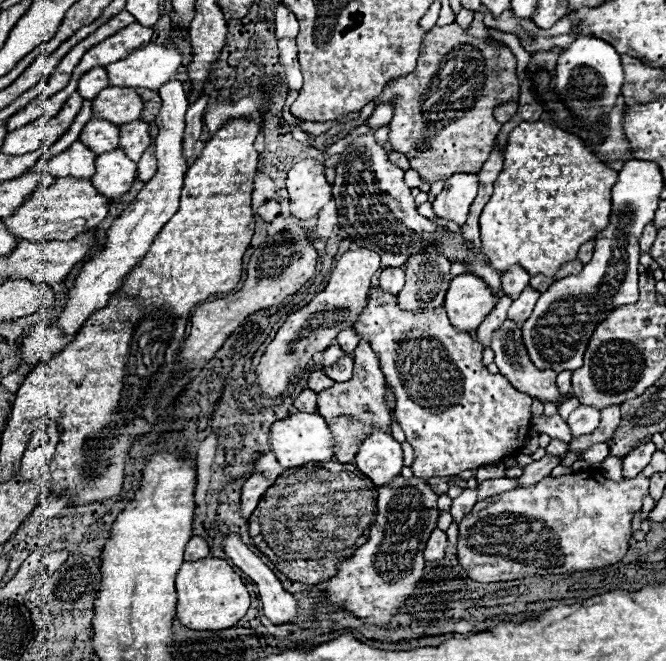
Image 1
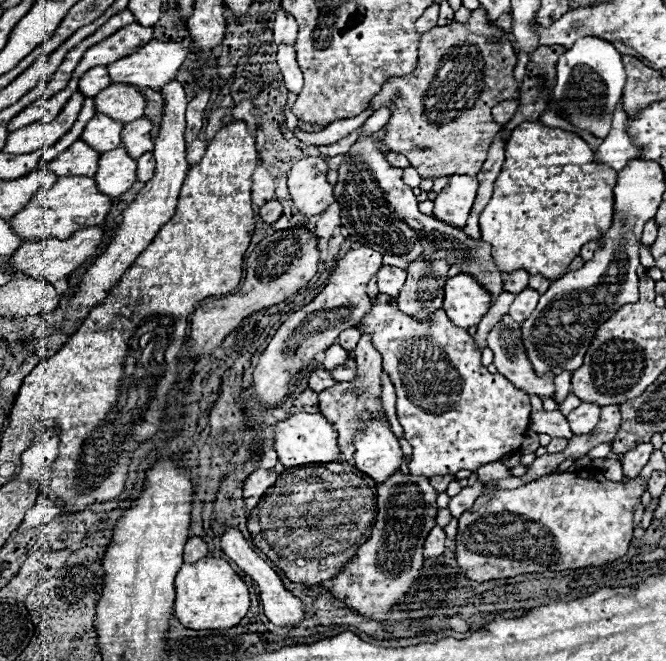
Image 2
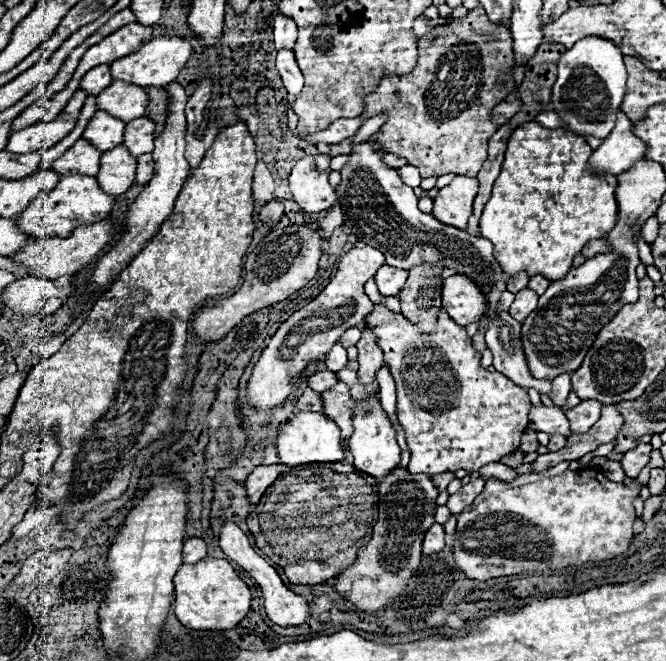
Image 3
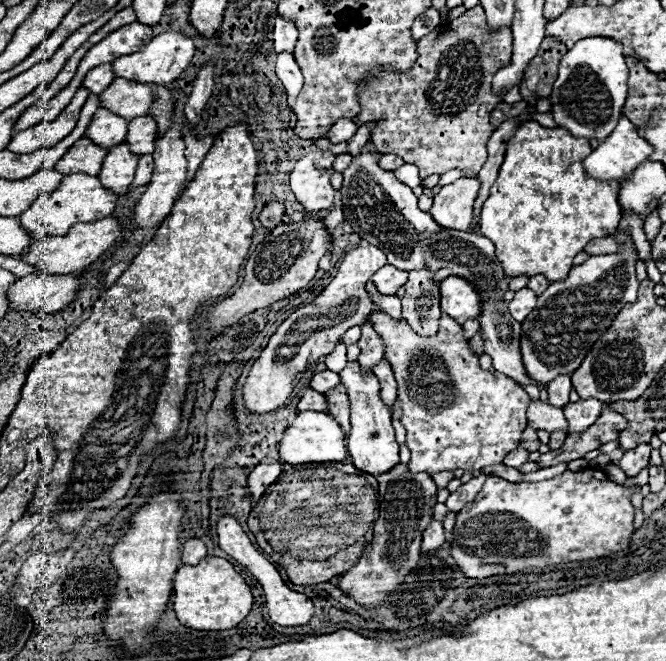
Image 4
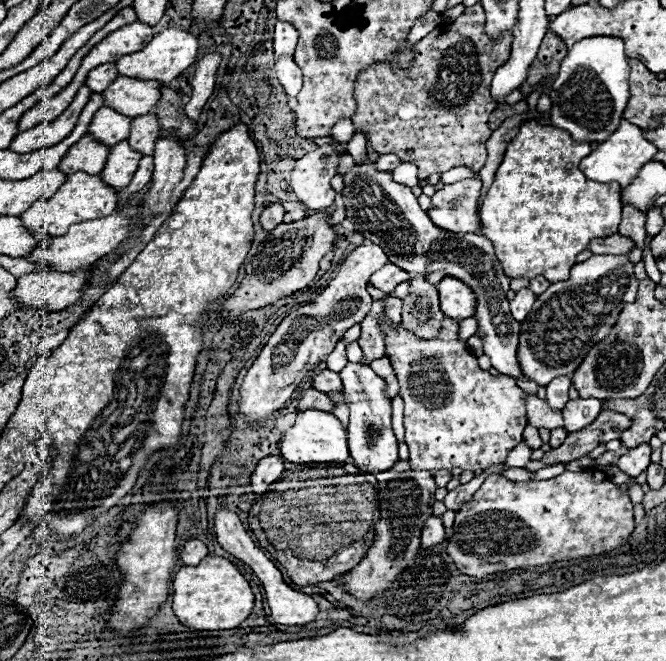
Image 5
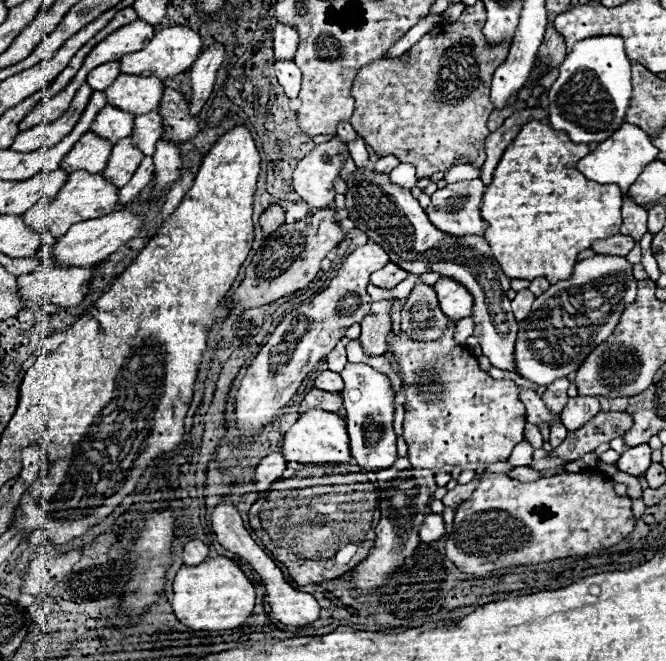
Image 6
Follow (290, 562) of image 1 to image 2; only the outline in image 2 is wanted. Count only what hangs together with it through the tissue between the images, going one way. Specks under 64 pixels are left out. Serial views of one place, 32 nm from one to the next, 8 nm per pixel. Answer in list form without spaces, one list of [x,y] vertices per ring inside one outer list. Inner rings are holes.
[[[304,464],[286,468],[268,494],[262,496],[248,516],[254,544],[296,584],[320,584],[334,578],[344,564],[352,562],[356,550],[368,540],[376,512],[376,484],[350,464]],[[340,474],[352,474],[344,486],[332,482]]]

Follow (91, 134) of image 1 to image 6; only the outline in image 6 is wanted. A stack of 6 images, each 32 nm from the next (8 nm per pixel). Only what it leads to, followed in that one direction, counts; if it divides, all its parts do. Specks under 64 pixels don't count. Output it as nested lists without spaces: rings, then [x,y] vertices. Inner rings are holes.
[[[104,106],[98,112],[90,130],[96,132],[98,136],[104,136],[110,142],[118,142],[120,138],[126,138],[132,134],[134,118],[136,116],[130,112],[124,112],[124,110],[114,108],[114,106]]]

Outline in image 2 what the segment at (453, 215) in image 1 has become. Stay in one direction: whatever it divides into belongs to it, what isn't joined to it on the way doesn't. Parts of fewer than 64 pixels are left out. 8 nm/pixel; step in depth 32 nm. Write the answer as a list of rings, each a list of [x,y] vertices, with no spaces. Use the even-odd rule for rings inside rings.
[[[454,174],[450,178],[450,184],[442,188],[434,200],[434,216],[446,224],[464,228],[472,210],[472,202],[476,198],[476,190],[478,180],[474,176]]]

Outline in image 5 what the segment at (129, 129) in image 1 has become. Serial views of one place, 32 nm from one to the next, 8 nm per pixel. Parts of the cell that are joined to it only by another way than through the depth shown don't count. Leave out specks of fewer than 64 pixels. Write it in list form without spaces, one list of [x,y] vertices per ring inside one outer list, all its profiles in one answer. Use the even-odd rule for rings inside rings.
[[[144,114],[132,118],[132,132],[128,136],[130,146],[144,156],[154,154],[154,142],[160,138],[160,122],[156,114]]]

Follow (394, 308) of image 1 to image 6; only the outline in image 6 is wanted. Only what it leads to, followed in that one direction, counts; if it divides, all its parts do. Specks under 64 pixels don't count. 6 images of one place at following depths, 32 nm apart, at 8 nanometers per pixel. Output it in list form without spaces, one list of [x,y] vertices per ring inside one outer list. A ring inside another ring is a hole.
[[[450,322],[448,324],[448,330],[444,332],[444,336],[436,342],[414,342],[410,340],[404,332],[400,336],[394,336],[390,334],[388,336],[388,346],[390,350],[394,352],[400,368],[402,368],[402,376],[404,376],[404,382],[408,384],[406,388],[406,402],[408,402],[408,412],[406,412],[406,418],[404,418],[404,440],[408,444],[408,456],[410,456],[410,464],[412,468],[428,468],[428,470],[438,470],[438,468],[446,468],[446,466],[460,466],[462,470],[476,470],[480,466],[486,466],[486,464],[492,464],[492,462],[506,462],[512,454],[512,448],[524,440],[524,424],[526,424],[526,410],[524,410],[524,404],[518,400],[518,388],[512,380],[494,380],[490,378],[488,372],[480,370],[478,366],[478,360],[470,354],[470,350],[462,344],[456,344],[454,342],[454,328],[456,324]]]

